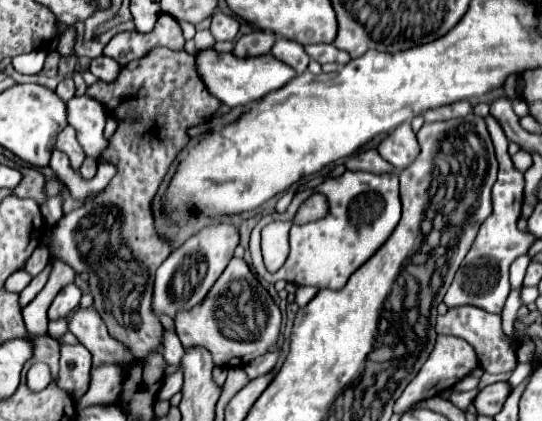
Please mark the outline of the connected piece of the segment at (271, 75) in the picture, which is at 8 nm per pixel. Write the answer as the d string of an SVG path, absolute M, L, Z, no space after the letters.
M213 49L199 51L197 57L197 71L201 79L205 81L207 89L225 105L229 107L245 107L261 97L265 97L269 91L281 89L285 83L289 83L297 73L291 67L285 67L285 63L279 63L273 59L273 55L261 55L261 57L235 57L231 53L217 53Z

